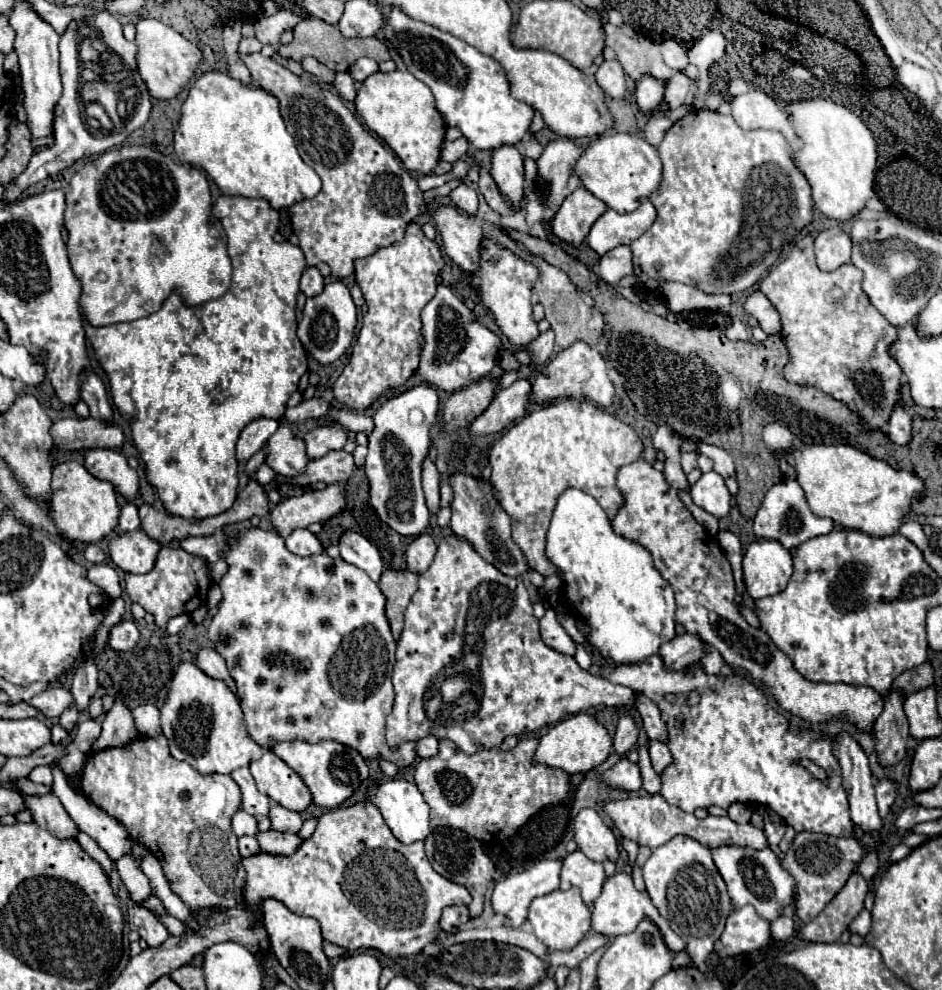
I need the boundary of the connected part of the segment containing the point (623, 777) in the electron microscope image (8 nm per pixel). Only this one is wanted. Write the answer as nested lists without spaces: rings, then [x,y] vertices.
[[[623,757],[617,765],[613,765],[611,769],[603,771],[599,775],[599,779],[609,785],[609,787],[617,787],[623,791],[639,791],[641,789],[641,773],[639,773],[639,765],[631,763],[627,757]]]

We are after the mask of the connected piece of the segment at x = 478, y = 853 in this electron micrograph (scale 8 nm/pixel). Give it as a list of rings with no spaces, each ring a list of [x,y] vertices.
[[[437,827],[425,839],[425,853],[427,853],[433,869],[439,875],[443,875],[443,877],[447,877],[447,879],[469,889],[469,893],[473,897],[473,901],[469,905],[469,915],[479,917],[483,913],[485,891],[487,891],[489,883],[493,881],[493,873],[495,873],[495,865],[487,857],[487,853],[483,851],[481,841],[469,837],[469,835],[465,835],[465,831],[457,831],[453,827]]]

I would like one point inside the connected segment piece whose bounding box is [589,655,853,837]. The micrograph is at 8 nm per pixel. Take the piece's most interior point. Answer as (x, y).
(732, 746)

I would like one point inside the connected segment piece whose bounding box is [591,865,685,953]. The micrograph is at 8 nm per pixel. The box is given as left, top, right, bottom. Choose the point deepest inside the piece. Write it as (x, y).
(620, 907)

